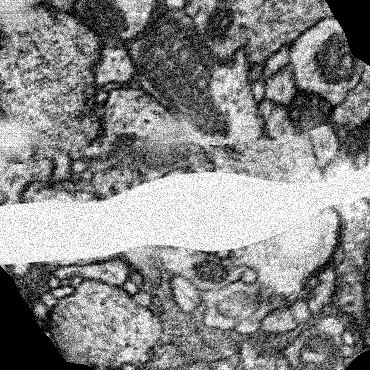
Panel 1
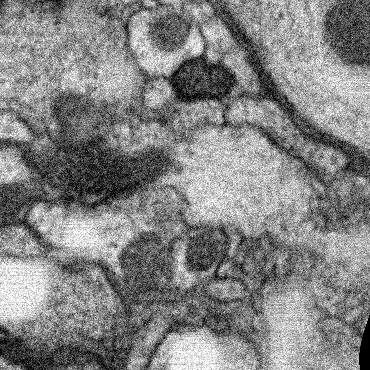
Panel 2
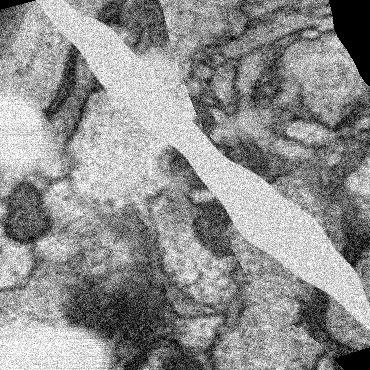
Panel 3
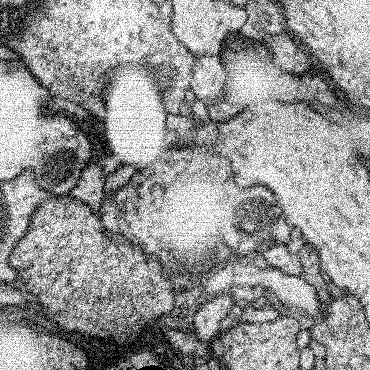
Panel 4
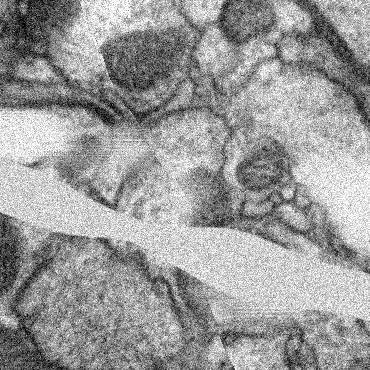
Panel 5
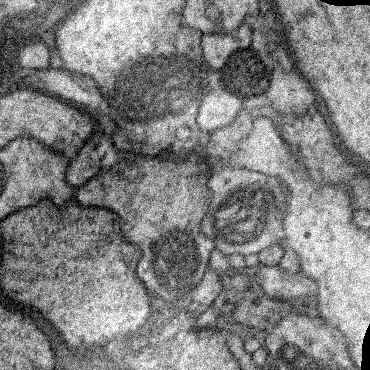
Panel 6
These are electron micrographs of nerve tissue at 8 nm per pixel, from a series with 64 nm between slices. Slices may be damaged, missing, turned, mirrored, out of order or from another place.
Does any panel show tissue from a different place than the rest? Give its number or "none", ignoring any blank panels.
none

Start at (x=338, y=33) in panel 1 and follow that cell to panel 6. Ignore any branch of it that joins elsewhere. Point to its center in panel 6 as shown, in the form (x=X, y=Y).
(x=217, y=48)

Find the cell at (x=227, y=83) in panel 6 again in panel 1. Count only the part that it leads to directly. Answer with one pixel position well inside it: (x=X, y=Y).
(x=312, y=117)

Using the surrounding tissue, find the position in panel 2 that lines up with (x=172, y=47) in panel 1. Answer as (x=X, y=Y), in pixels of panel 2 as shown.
(x=59, y=161)

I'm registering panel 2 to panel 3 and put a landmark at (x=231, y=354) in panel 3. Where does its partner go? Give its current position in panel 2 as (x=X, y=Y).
(x=17, y=243)

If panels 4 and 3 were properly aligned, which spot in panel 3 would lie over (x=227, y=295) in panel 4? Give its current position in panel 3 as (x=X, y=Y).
(x=272, y=123)

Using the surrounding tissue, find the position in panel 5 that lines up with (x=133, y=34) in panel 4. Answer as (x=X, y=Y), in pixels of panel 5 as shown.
(x=133, y=7)

